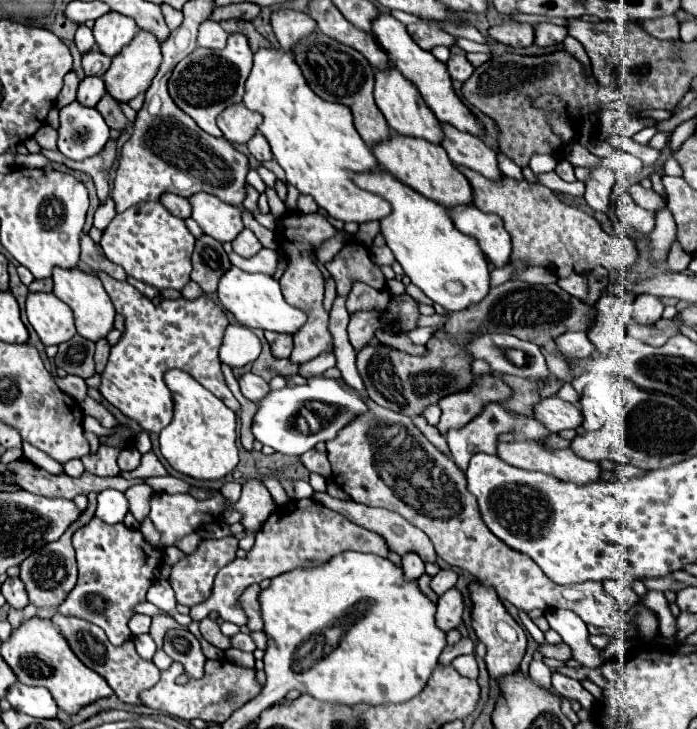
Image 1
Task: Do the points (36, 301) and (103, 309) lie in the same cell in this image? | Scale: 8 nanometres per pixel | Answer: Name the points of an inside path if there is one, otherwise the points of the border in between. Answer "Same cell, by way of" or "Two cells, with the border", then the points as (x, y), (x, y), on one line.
Two cells, with the border (52, 293), (59, 300), (62, 300), (62, 303), (65, 303), (70, 308), (70, 311), (73, 311), (76, 333)

